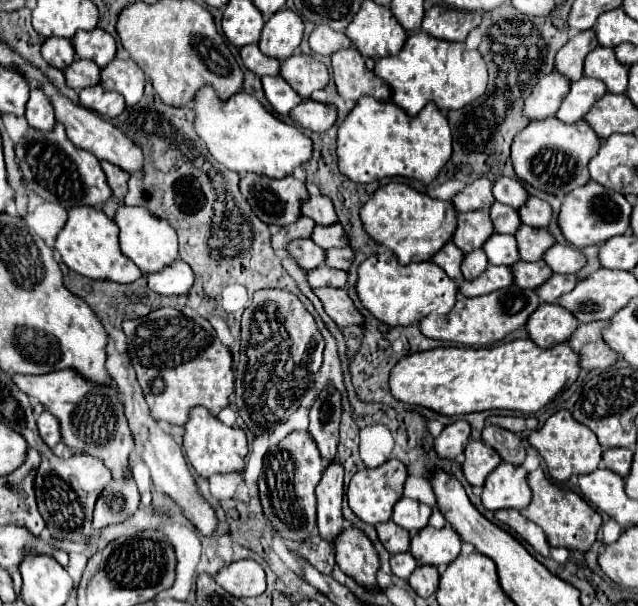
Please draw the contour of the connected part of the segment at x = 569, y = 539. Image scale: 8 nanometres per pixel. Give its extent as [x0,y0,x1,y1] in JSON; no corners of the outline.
[521,467,601,551]

